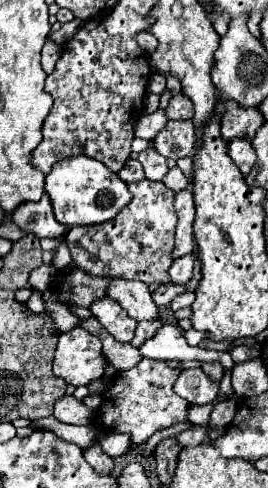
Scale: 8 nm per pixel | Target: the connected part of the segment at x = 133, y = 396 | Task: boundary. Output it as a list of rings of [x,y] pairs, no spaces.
[[[145,358],[129,370],[119,370],[101,396],[103,402],[95,412],[95,424],[111,424],[113,432],[129,434],[131,444],[137,446],[163,428],[187,422],[191,404],[175,394],[175,376],[179,376],[179,368],[169,368],[165,362],[153,362]]]

